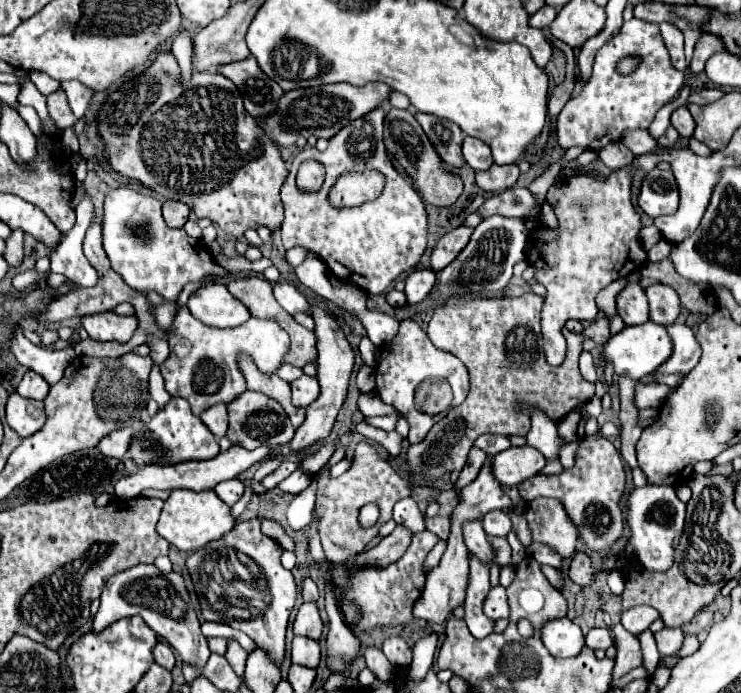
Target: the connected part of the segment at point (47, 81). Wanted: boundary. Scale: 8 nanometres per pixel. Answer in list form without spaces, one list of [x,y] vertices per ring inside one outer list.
[[[31,70],[31,72],[29,72],[29,78],[31,78],[31,82],[37,86],[39,92],[53,92],[53,80],[51,80],[47,74]]]

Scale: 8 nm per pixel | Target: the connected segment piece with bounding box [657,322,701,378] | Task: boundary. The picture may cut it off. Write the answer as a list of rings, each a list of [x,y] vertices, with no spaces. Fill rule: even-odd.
[[[673,322],[667,326],[667,332],[673,340],[673,354],[671,358],[657,370],[661,374],[683,374],[683,378],[689,374],[689,370],[699,362],[701,346],[695,338],[693,328],[687,324]]]

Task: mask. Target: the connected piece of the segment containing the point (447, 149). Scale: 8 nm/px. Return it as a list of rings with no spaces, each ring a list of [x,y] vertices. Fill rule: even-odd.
[[[415,114],[415,118],[423,126],[441,162],[461,168],[465,164],[465,158],[461,154],[461,144],[465,138],[463,130],[459,130],[459,126],[455,126],[453,122],[443,122],[441,118],[435,118],[431,114]]]

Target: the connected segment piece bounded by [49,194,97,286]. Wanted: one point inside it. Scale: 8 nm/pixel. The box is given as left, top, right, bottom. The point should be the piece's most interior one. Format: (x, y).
(68, 259)

